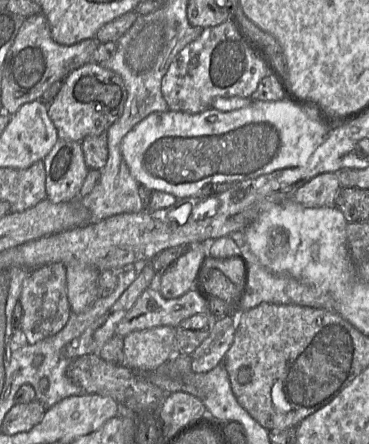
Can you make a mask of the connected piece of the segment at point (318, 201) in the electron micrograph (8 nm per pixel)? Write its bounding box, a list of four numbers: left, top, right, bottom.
[294,173,341,208]

